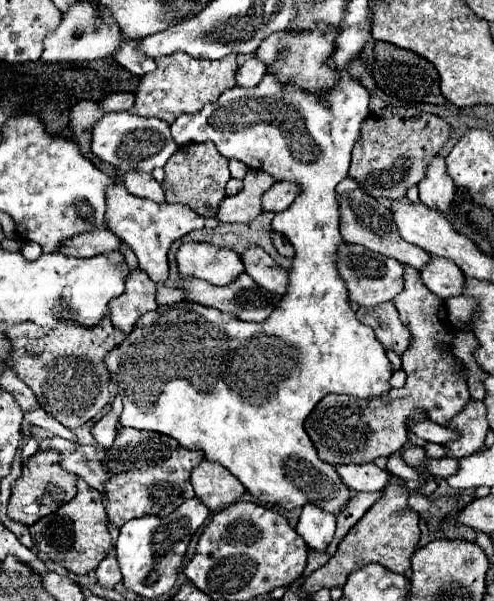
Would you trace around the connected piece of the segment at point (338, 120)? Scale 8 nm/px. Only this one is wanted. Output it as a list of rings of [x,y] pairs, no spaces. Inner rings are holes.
[[[265,75],[261,85],[253,89],[233,87],[221,93],[215,103],[205,105],[199,113],[179,117],[171,125],[171,135],[177,145],[213,141],[223,157],[237,159],[251,169],[263,169],[275,179],[289,179],[303,187],[285,211],[275,213],[271,223],[273,231],[287,237],[295,247],[295,259],[289,271],[289,291],[263,323],[235,321],[229,313],[191,301],[159,307],[145,313],[125,341],[107,355],[111,381],[119,387],[119,395],[123,397],[121,427],[163,433],[173,437],[185,449],[203,451],[207,461],[227,467],[257,501],[283,509],[311,503],[323,511],[339,515],[347,507],[351,489],[341,481],[333,465],[319,458],[305,433],[303,421],[329,393],[373,399],[391,389],[389,379],[393,375],[393,365],[373,329],[355,319],[345,283],[337,271],[337,249],[345,241],[339,233],[341,213],[335,185],[347,177],[351,151],[361,139],[361,123],[369,115],[367,107],[369,91],[361,83],[349,79],[349,75],[341,77],[341,83],[329,93],[329,103],[325,97],[297,91],[287,83],[279,83],[271,75]]]

